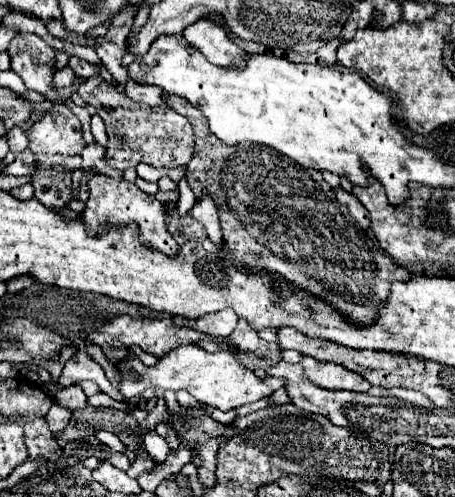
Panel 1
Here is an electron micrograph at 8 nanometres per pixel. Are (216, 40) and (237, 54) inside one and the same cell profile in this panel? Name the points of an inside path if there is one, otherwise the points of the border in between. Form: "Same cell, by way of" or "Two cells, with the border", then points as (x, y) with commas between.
Same cell, by way of (226, 46)

